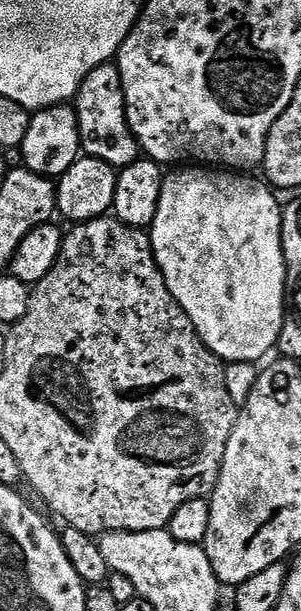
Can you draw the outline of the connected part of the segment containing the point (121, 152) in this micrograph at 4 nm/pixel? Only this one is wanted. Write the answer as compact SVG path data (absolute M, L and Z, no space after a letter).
M115 64L100 65L82 83L74 98L76 127L80 132L80 148L87 156L96 157L113 167L132 165L142 150L128 127L124 111L124 92L120 72Z

